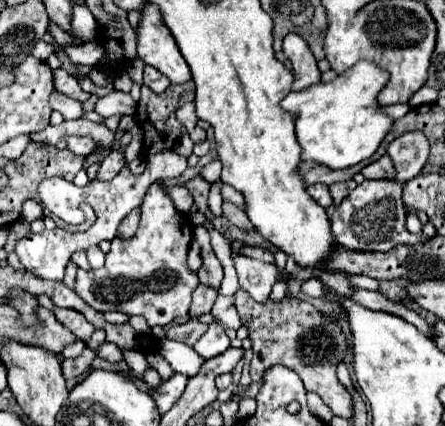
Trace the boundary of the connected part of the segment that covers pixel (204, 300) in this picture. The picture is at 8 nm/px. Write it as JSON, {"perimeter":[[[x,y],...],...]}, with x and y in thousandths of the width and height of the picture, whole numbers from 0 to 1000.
{"perimeter":[[[445,669],[431,688],[431,716],[427,716],[427,744],[449,744],[449,739],[463,739],[476,730],[476,716],[490,697],[490,683],[476,678],[476,674],[463,674],[463,669]]]}

